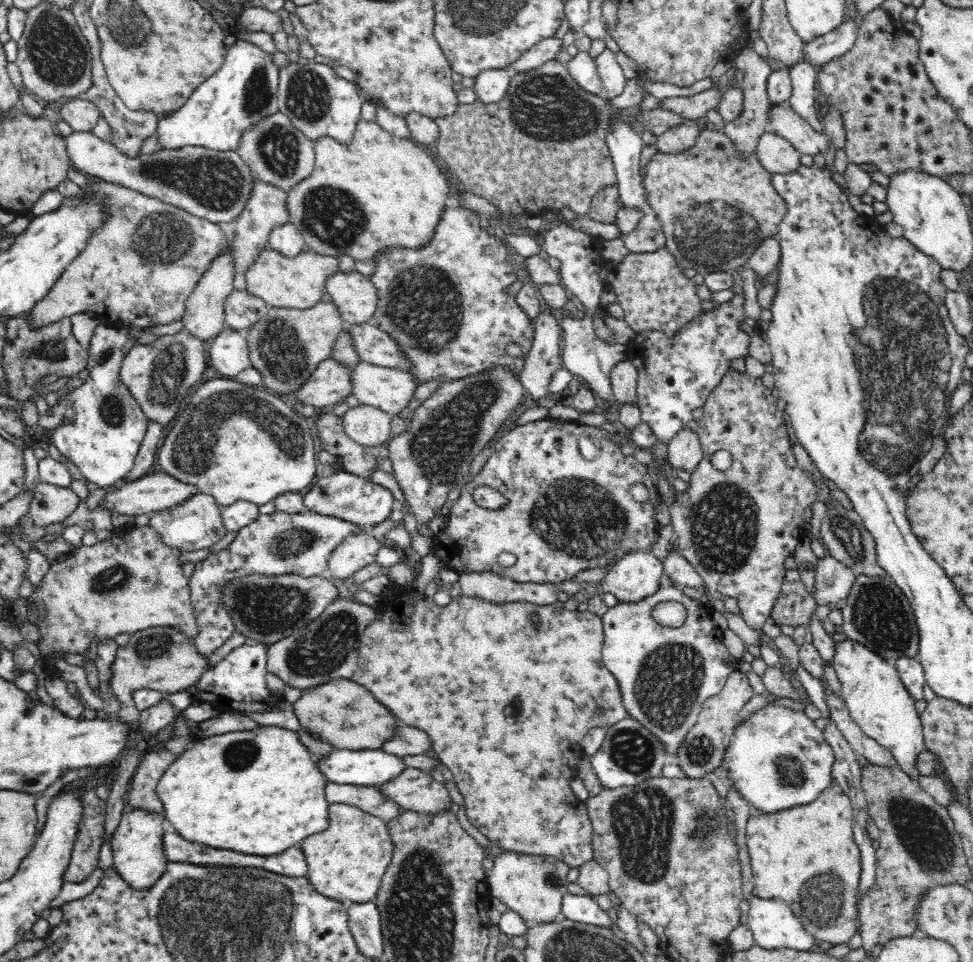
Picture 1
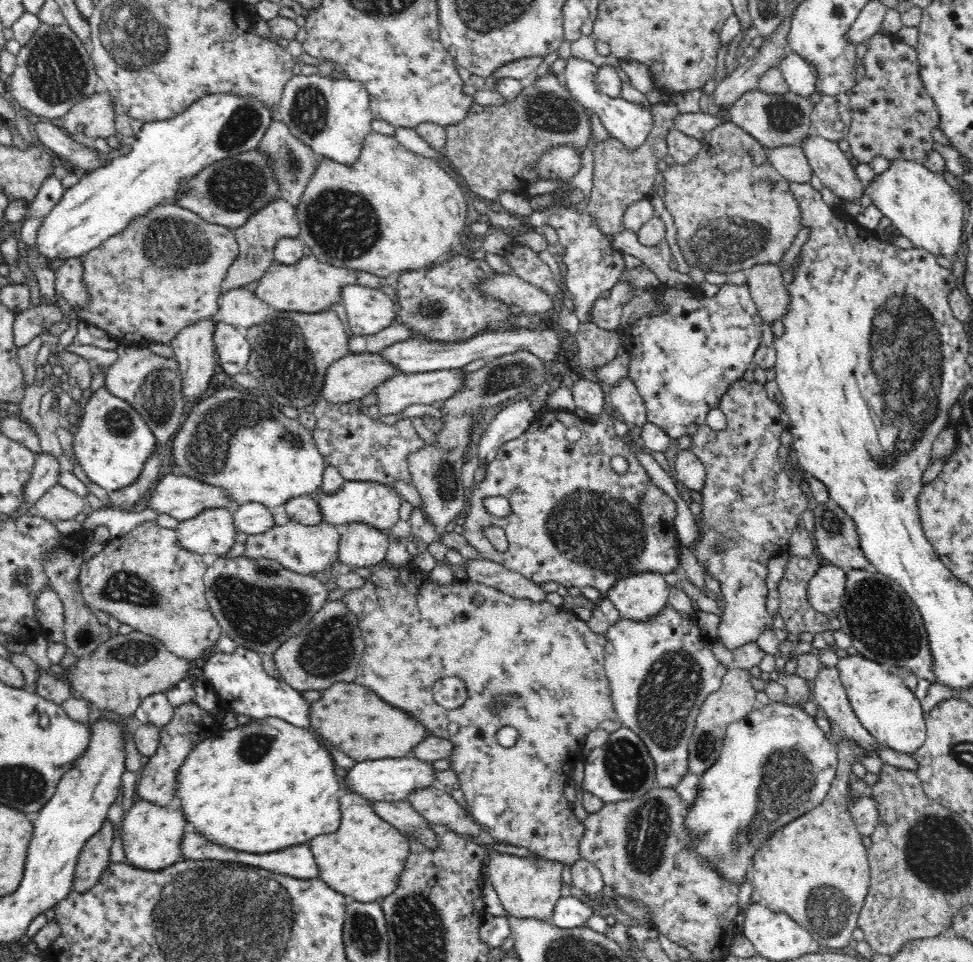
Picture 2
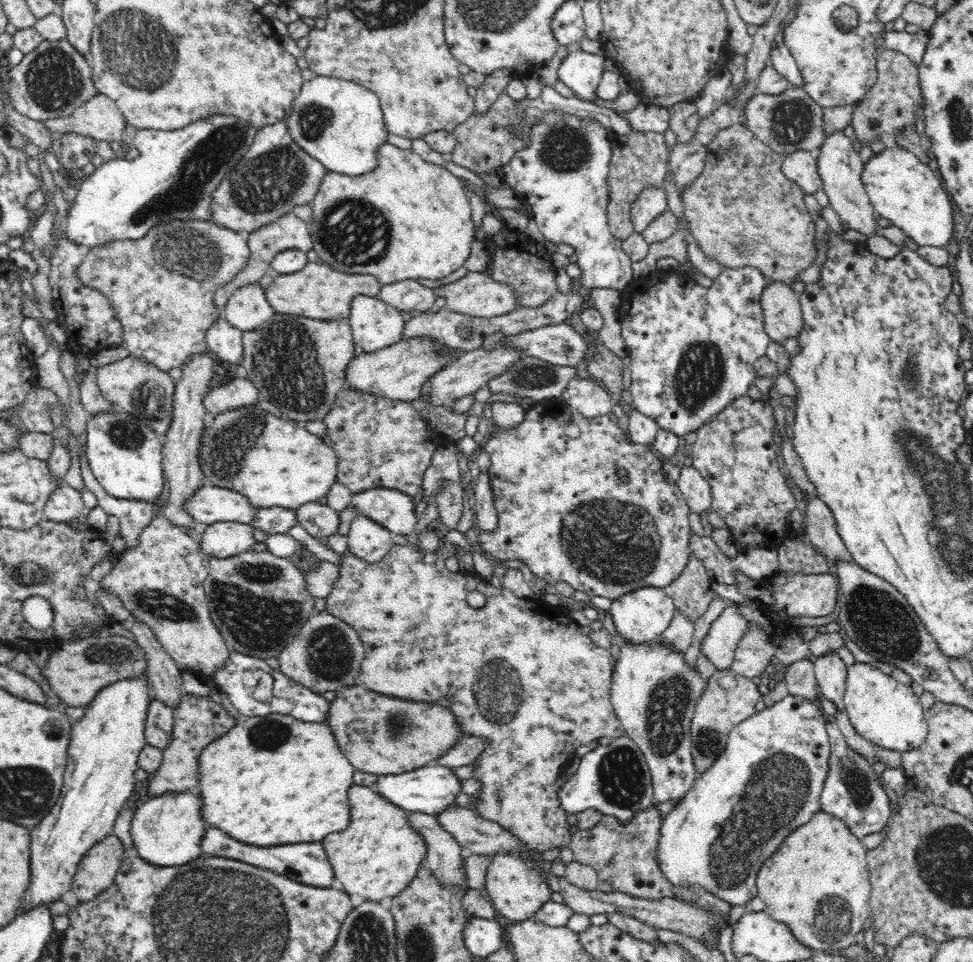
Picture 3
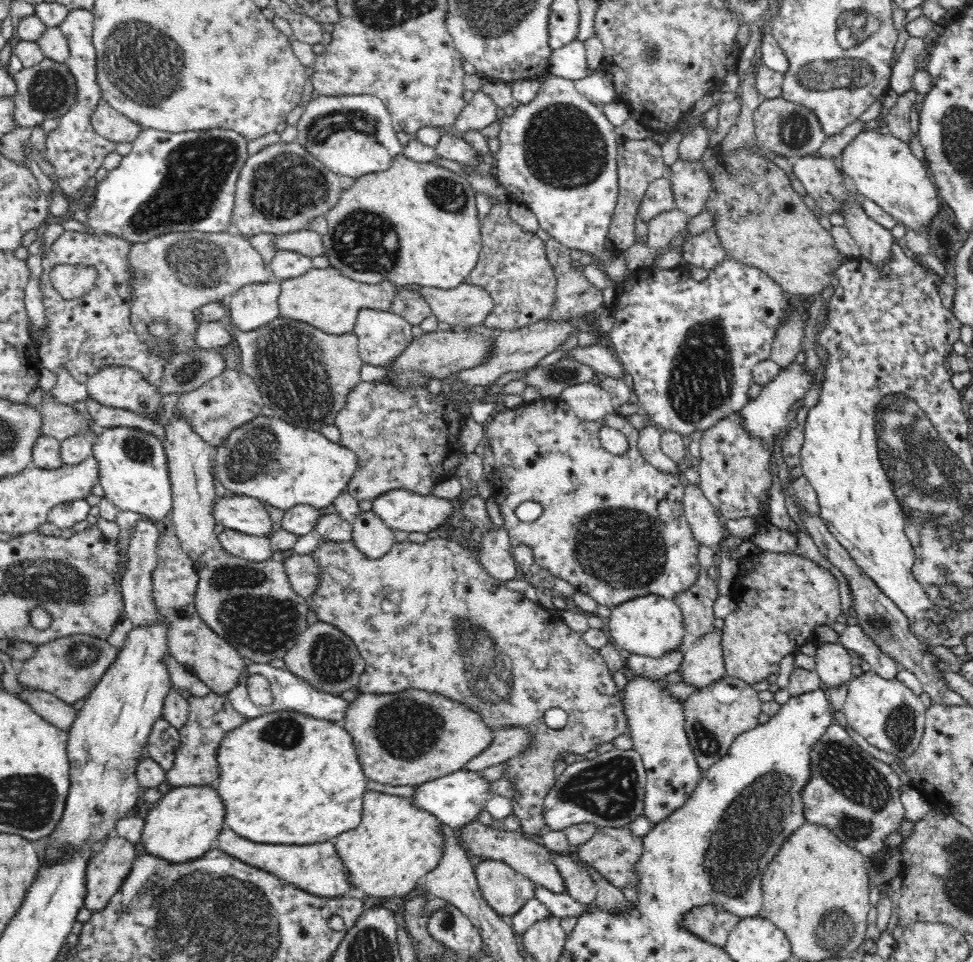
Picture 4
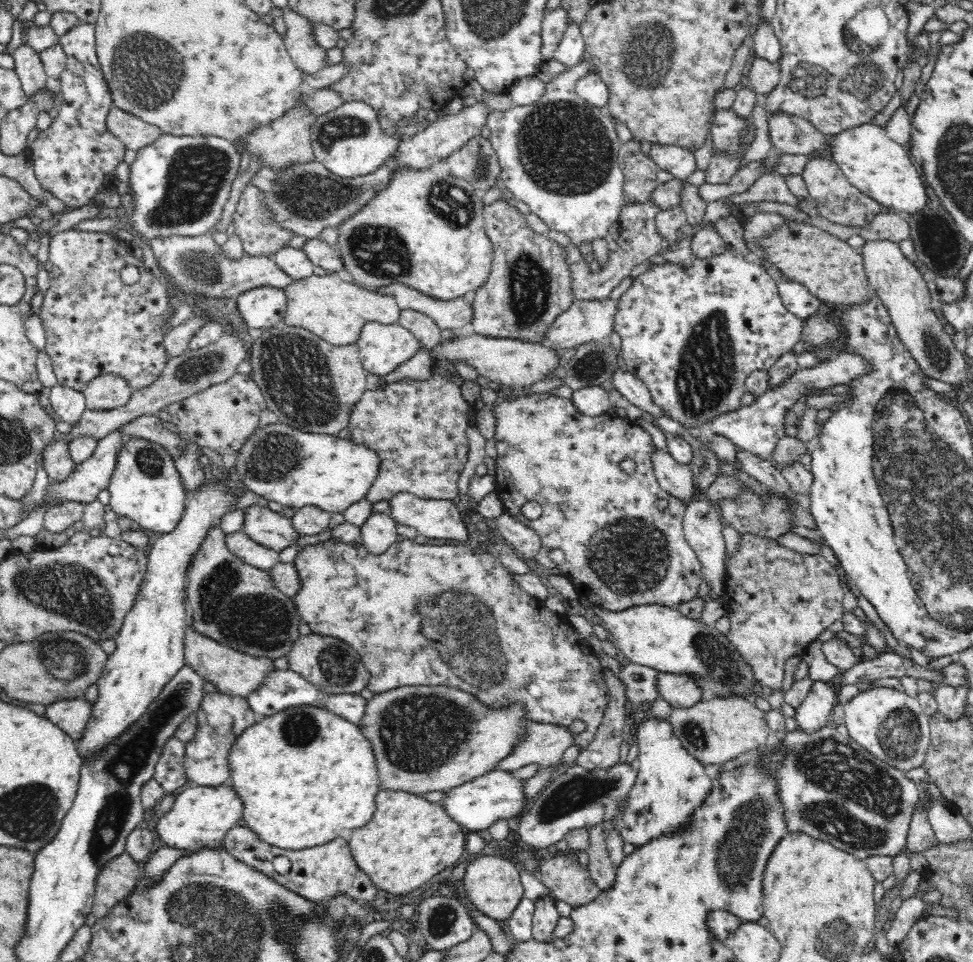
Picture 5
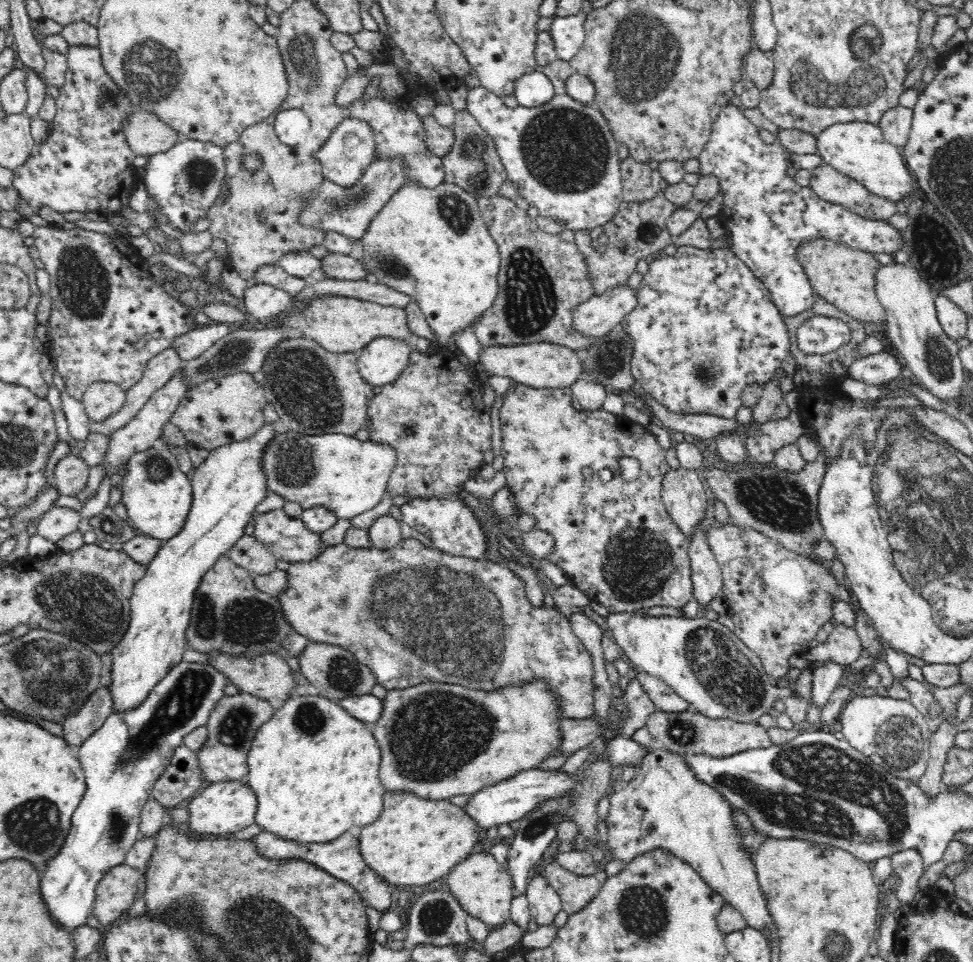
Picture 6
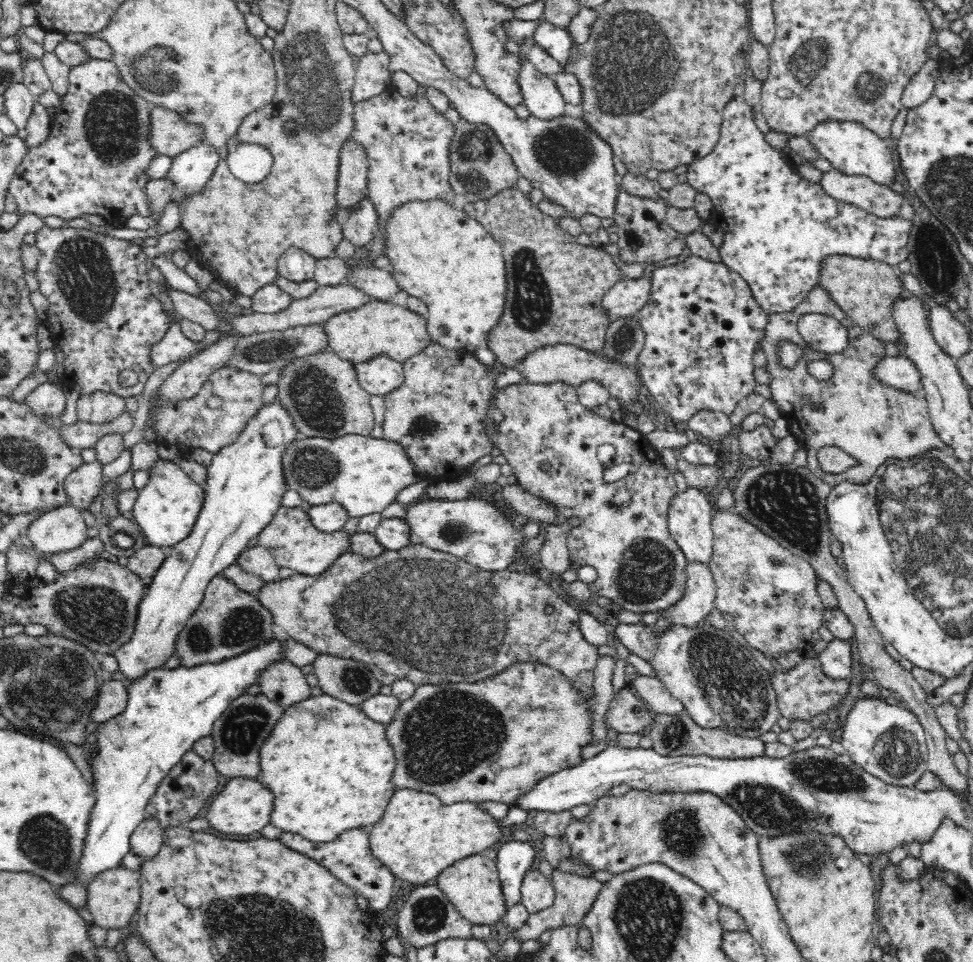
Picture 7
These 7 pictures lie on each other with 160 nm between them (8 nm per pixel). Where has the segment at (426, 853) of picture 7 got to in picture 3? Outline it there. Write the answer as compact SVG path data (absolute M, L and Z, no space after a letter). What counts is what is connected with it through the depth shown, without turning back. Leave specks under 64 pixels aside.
M354 784L348 793L348 800L352 804L351 824L342 832L326 836L323 844L334 869L338 887L349 895L360 894L367 901L377 903L388 896L398 896L404 890L404 886L408 886L414 880L418 869L425 862L427 844L424 837L410 825L408 811L386 800L375 788Z

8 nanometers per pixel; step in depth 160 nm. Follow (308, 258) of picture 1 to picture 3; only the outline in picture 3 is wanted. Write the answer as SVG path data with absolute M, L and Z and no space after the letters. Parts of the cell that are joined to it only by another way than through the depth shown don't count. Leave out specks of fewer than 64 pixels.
M316 260L309 262L298 272L287 275L275 275L274 281L266 289L266 296L276 313L303 316L314 320L338 321L348 320L351 302L352 299L355 299L355 296L364 295L380 299L381 286L382 284L380 284L376 276L340 272L332 265Z

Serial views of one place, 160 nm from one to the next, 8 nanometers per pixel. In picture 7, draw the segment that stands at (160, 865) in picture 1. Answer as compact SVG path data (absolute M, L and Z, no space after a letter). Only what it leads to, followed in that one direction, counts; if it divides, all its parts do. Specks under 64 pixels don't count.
M251 777L231 778L218 796L209 804L207 820L213 829L224 834L248 835L260 832L272 822L274 810L274 794L258 779Z

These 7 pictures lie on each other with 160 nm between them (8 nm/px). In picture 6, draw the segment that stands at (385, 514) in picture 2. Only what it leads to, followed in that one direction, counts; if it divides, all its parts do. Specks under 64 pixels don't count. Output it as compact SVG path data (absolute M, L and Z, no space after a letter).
M416 497L400 507L402 520L416 532L433 542L434 547L446 554L460 556L477 562L486 562L487 537L476 512L458 498L423 499Z

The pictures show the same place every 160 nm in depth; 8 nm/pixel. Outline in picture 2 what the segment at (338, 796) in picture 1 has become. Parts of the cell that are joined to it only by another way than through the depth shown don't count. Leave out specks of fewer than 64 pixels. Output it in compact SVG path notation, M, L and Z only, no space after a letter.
M373 801L373 807L384 821L406 835L416 837L428 849L439 847L439 836L408 801L399 803Z

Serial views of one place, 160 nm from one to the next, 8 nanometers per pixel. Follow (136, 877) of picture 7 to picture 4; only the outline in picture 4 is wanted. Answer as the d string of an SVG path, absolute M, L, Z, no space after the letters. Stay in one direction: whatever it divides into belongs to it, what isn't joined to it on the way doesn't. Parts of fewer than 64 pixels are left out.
M107 837L87 866L85 908L92 912L106 908L130 874L136 857L135 846L128 840Z

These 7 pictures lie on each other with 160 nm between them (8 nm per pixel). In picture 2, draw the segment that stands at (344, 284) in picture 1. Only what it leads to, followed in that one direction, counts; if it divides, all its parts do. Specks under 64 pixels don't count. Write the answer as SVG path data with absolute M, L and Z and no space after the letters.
M356 283L344 287L341 293L354 335L375 335L395 322L398 304L382 291Z

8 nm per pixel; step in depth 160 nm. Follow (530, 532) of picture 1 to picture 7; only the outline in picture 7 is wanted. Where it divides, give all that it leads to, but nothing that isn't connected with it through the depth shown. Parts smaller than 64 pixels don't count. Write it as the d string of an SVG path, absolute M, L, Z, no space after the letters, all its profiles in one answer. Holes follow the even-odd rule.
M556 382L550 384L534 384L534 383L517 383L512 385L507 385L501 389L496 390L490 400L488 400L488 410L490 408L496 408L504 416L504 419L499 423L495 423L487 414L486 418L482 420L482 425L484 425L484 431L488 433L488 439L492 446L499 449L500 454L507 460L507 463L510 464L515 474L519 480L520 485L524 490L534 494L534 496L539 496L544 500L547 500L550 504L553 504L558 511L559 524L561 525L564 521L569 519L572 516L576 516L580 519L580 524L571 528L571 531L568 533L568 549L570 549L570 559L571 565L574 565L574 570L578 570L579 567L591 566L596 569L598 573L598 578L595 582L589 585L590 591L598 596L606 596L611 600L610 607L612 609L626 609L627 611L633 613L647 613L647 612L658 612L663 609L668 609L672 604L678 602L680 598L684 595L687 586L687 561L685 560L685 555L681 552L681 549L676 545L676 541L672 538L672 535L669 531L668 524L668 513L671 505L671 500L678 494L679 490L676 487L676 481L674 481L674 475L668 471L668 468L664 467L660 453L654 451L654 448L648 444L646 437L642 435L634 426L627 426L624 422L617 423L616 421L606 419L598 413L593 411L593 408L588 408L584 406L577 397L576 387L573 387L570 384L564 384L563 382ZM602 444L612 444L617 450L617 457L613 460L613 464L632 464L638 468L632 473L628 473L626 476L620 478L619 480L608 482L604 480L604 472L607 467L605 464L600 463L596 452ZM542 464L550 464L550 468L547 472L544 472L540 469ZM620 487L622 490L626 490L630 494L630 499L627 505L616 504L614 502L614 494Z

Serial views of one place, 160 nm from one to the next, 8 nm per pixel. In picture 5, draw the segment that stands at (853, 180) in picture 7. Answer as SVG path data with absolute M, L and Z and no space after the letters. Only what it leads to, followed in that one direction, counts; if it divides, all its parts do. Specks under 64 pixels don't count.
M822 157L810 158L801 175L808 187L809 196L816 201L821 216L830 222L863 227L882 212L882 205L852 186L834 161Z

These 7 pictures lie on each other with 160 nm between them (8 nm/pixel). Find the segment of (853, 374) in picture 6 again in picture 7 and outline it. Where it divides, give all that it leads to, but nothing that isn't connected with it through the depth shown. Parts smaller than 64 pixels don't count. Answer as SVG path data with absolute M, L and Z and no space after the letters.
M885 356L874 368L873 374L888 386L909 393L922 394L923 384L919 368L906 356Z

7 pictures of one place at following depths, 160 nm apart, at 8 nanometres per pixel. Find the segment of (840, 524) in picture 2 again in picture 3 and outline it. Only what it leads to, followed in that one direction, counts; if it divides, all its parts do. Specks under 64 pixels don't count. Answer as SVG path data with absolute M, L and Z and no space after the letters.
M805 494L806 511L803 522L811 544L826 556L829 562L837 559L850 561L852 556L836 531L832 511L817 495Z

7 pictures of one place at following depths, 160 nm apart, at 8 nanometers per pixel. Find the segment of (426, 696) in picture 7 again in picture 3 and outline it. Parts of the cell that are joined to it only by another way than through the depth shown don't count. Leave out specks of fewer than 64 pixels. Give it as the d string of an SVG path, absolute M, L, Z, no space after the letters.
M362 686L346 687L337 692L327 723L355 770L378 776L399 775L437 764L445 752L467 737L457 716L445 702L404 700Z

